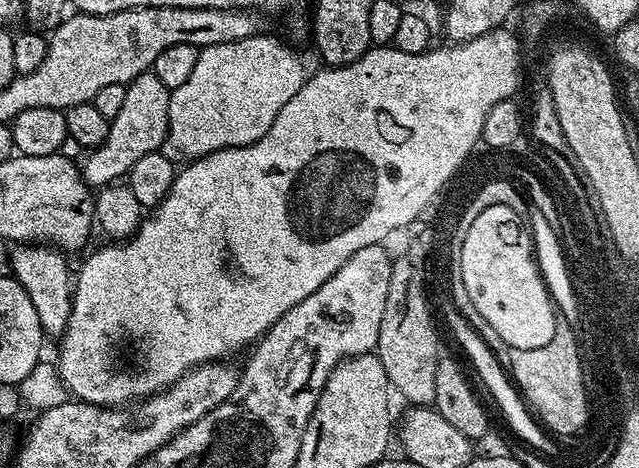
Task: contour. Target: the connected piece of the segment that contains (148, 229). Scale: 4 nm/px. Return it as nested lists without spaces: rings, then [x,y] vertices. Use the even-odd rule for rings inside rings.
[[[510,28],[493,30],[476,40],[445,45],[439,50],[431,48],[425,54],[400,52],[393,45],[375,45],[350,66],[322,68],[319,74],[311,78],[309,75],[303,81],[300,92],[296,92],[296,96],[292,96],[292,100],[280,108],[272,128],[268,128],[260,140],[247,146],[217,150],[185,163],[175,173],[168,196],[143,217],[133,237],[126,238],[121,244],[108,244],[110,246],[103,250],[92,251],[83,260],[82,267],[76,270],[68,324],[60,335],[59,342],[62,343],[58,346],[56,359],[59,380],[67,393],[77,401],[93,406],[122,408],[167,390],[195,366],[201,366],[204,362],[230,360],[233,354],[240,353],[245,346],[253,347],[263,334],[271,330],[276,320],[284,316],[284,312],[296,308],[300,300],[312,296],[312,292],[327,282],[353,254],[385,243],[382,241],[393,230],[402,230],[409,222],[417,223],[428,200],[437,198],[447,189],[446,181],[457,172],[458,166],[465,164],[474,145],[479,145],[482,125],[490,109],[504,99],[517,95],[518,77],[522,74],[523,48],[519,35],[514,30],[510,31]]]

